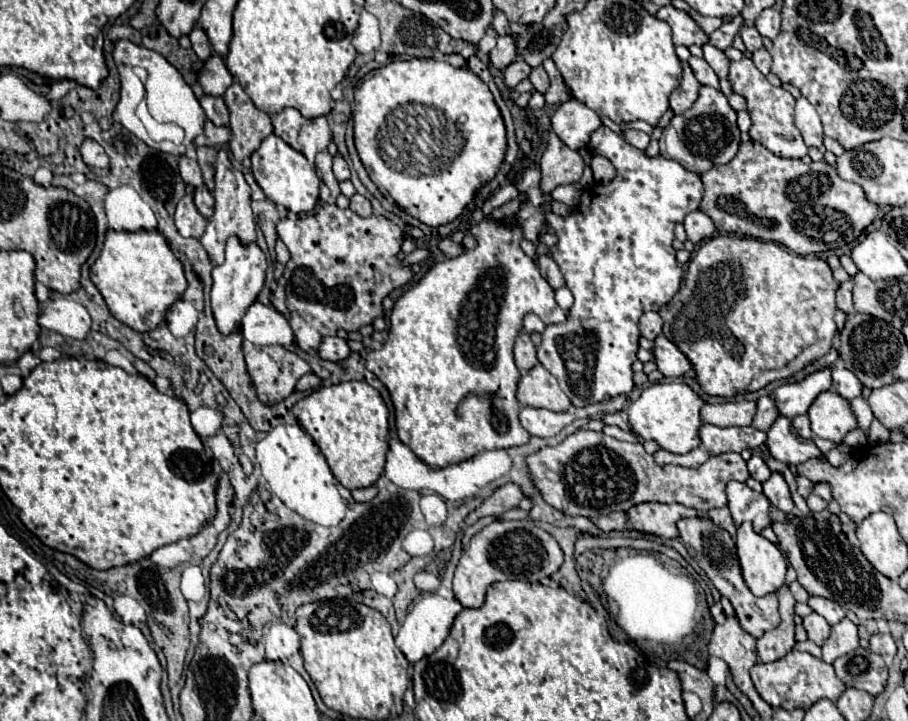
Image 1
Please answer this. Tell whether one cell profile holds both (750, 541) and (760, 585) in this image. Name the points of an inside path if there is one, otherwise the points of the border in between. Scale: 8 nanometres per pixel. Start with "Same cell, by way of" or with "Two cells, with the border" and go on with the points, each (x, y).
Same cell, by way of (757, 563)

